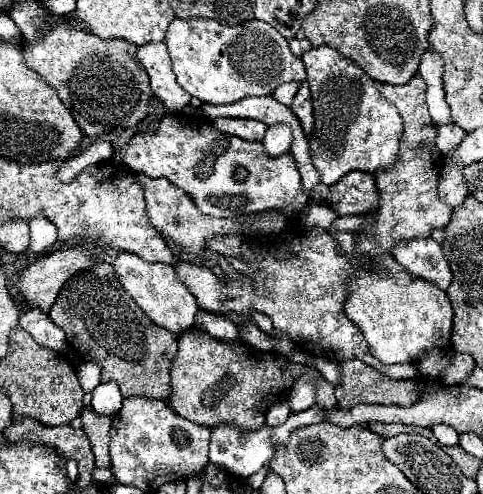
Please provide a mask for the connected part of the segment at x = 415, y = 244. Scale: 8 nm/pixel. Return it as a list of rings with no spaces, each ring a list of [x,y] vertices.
[[[417,238],[395,246],[393,258],[415,278],[429,280],[441,290],[447,290],[451,284],[451,270],[443,258],[441,246],[433,238]]]

